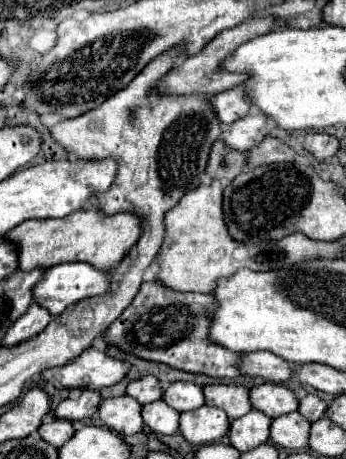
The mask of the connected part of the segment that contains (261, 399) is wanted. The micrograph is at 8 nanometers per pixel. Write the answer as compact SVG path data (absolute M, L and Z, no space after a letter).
M264 383L250 389L250 401L254 409L260 409L268 417L280 417L274 413L292 413L298 409L298 397L292 389L286 385L276 383Z

